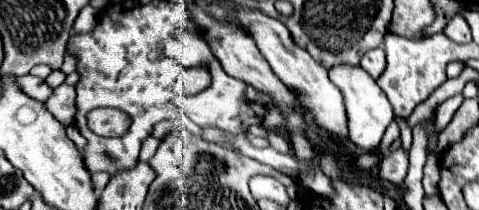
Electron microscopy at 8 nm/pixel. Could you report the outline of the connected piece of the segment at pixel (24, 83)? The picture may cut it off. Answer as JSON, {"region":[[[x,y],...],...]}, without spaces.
{"region":[[[33,75],[17,77],[17,85],[19,85],[19,89],[21,89],[25,95],[29,95],[31,99],[37,99],[37,101],[41,101],[41,103],[45,103],[45,101],[49,99],[51,91],[53,91],[43,79],[33,77]]]}

